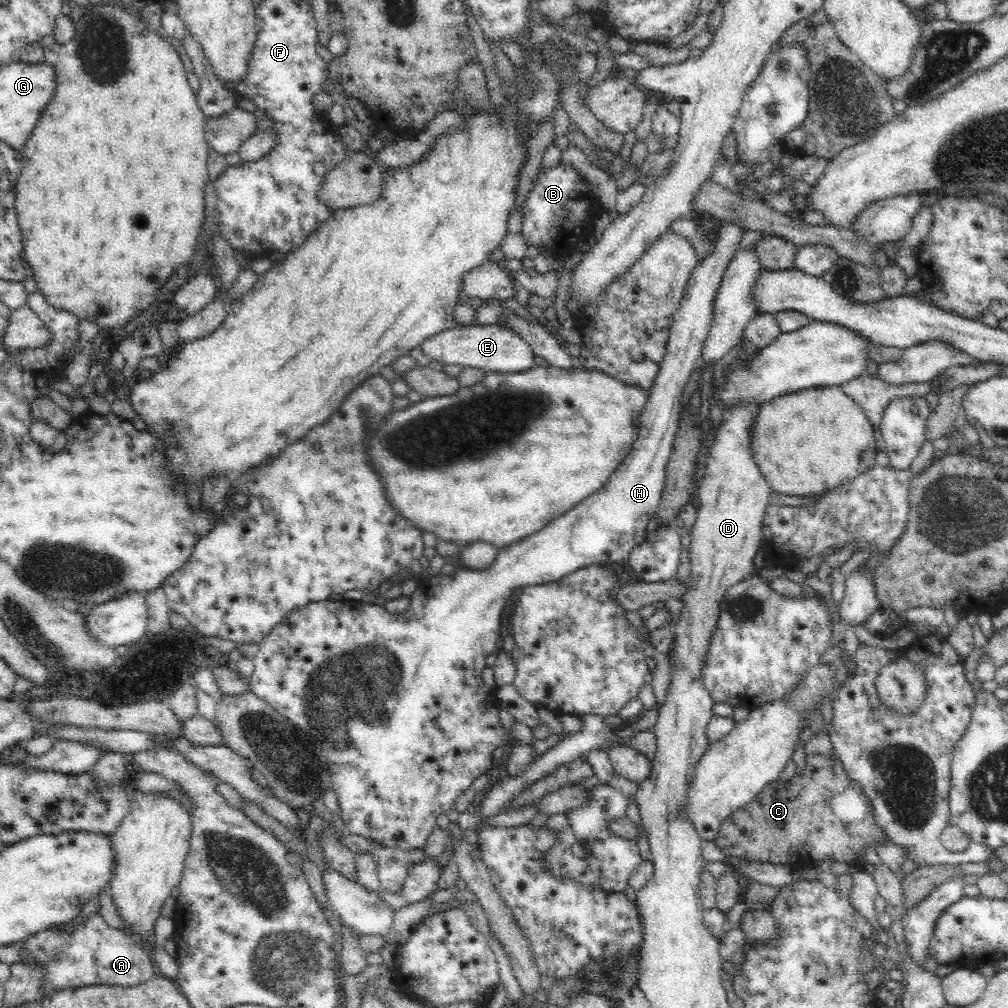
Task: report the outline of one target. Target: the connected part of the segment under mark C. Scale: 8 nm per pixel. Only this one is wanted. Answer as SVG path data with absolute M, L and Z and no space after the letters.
M822 754L806 757L806 766L801 777L786 781L778 778L772 781L762 792L759 792L754 800L732 811L720 824L715 843L725 854L734 856L745 862L760 862L782 864L798 869L798 856L806 854L810 860L817 864L821 861L838 861L847 863L856 856L864 856L866 848L874 846L874 840L886 841L883 834L879 835L874 815L872 815L872 803L864 797L864 791L856 784L843 769L840 759L834 754L834 758Z

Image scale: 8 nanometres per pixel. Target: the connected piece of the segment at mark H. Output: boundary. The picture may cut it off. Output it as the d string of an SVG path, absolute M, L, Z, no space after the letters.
M713 219L716 227L710 233L711 245L708 246L709 252L701 260L697 260L697 264L690 274L690 278L684 289L684 296L682 297L678 310L674 313L671 328L669 330L669 337L667 340L667 353L664 356L660 374L656 378L655 384L649 388L650 396L647 400L647 405L643 413L639 416L639 433L638 438L632 445L632 450L624 457L622 464L618 465L615 472L611 474L609 481L602 489L597 490L590 497L586 497L578 505L573 506L567 513L555 518L554 521L547 524L543 529L537 530L535 533L530 534L522 540L513 542L508 546L499 548L496 560L484 569L470 569L457 564L453 573L449 575L442 575L439 573L436 576L428 576L420 583L417 583L416 591L410 596L410 605L402 614L394 615L388 613L383 606L376 606L376 604L365 604L360 601L359 596L348 595L342 601L330 602L324 600L321 602L310 602L308 605L302 606L298 610L288 613L287 616L280 622L280 625L274 626L269 634L258 644L260 647L259 652L254 656L254 672L252 676L247 678L249 690L252 691L258 698L265 700L272 708L290 722L294 723L296 727L300 727L308 734L316 736L322 742L323 751L329 758L331 781L333 784L333 791L337 794L339 805L341 806L341 818L346 822L346 830L354 834L366 838L372 838L378 841L384 847L396 847L403 851L410 851L411 849L423 849L428 842L428 837L436 828L436 817L440 814L449 813L454 809L454 801L464 790L471 788L471 784L478 777L488 777L489 771L492 768L492 754L498 747L506 744L504 734L508 732L501 724L499 719L499 705L497 704L496 697L494 696L494 689L488 687L482 679L482 670L486 668L486 658L493 653L497 653L500 645L500 620L502 612L506 606L506 601L511 596L513 591L523 588L526 585L547 585L555 584L560 578L566 577L575 570L583 569L584 566L590 564L615 566L620 561L626 561L629 554L637 546L640 546L647 537L648 522L652 520L652 516L657 514L661 496L665 484L666 464L670 458L672 444L674 442L676 431L678 430L678 420L680 420L681 403L683 402L682 390L686 386L692 371L695 369L694 365L696 360L701 357L701 350L704 346L704 341L709 335L712 321L714 320L714 305L715 296L720 288L720 283L723 281L725 270L728 263L732 260L735 252L741 248L740 242L744 238L746 229L742 227L739 222L732 222L731 220Z

